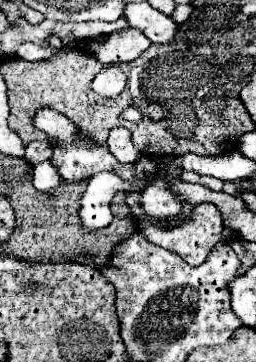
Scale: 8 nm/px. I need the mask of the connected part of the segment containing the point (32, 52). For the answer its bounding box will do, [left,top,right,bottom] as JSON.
[17,43,55,61]

